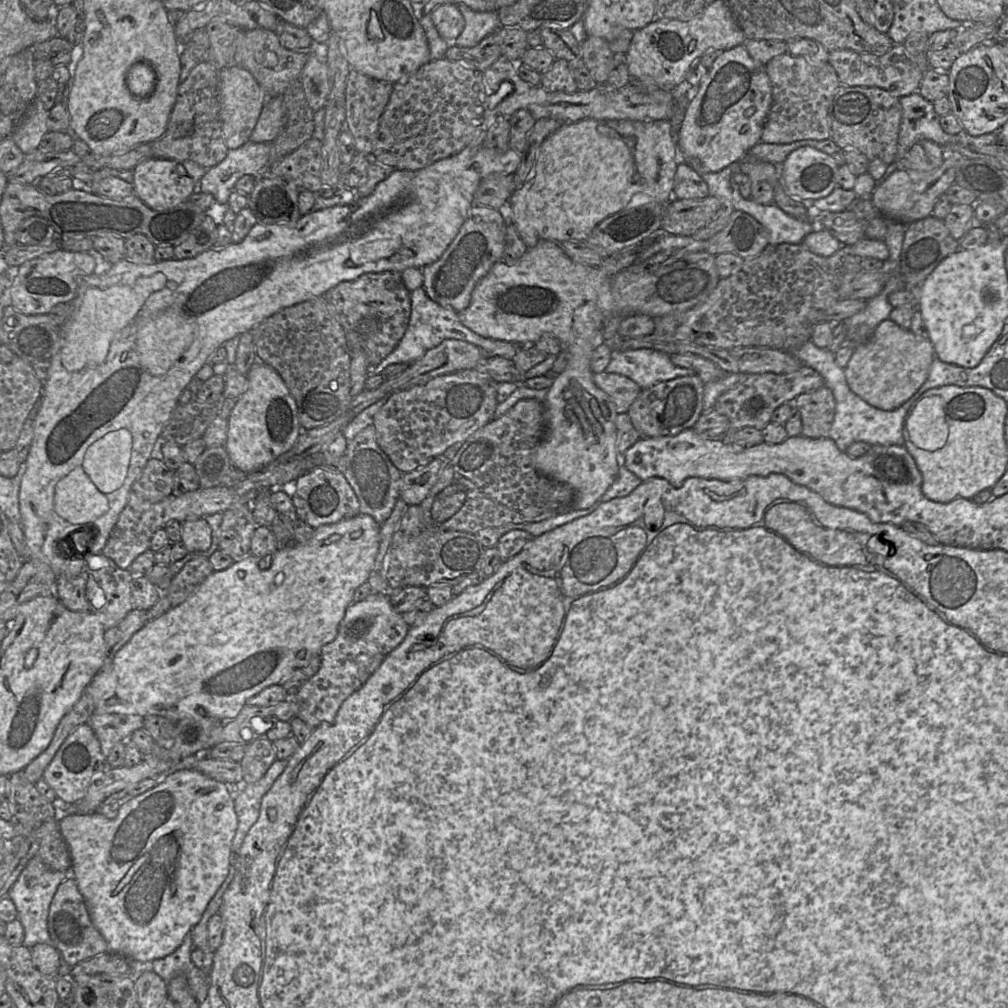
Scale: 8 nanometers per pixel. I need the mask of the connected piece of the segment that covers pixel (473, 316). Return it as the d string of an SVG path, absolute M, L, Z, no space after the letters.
M540 240L535 247L528 248L526 253L514 264L509 265L503 259L496 262L491 267L489 272L477 283L473 289L469 306L465 310L458 313L461 322L466 327L482 337L516 343L525 347L528 345L534 345L534 343L536 343L542 335L551 334L559 340L561 349L566 350L566 352L569 353L569 360L566 368L561 373L554 376L553 384L549 388L543 403L545 414L545 432L543 438L533 452L533 466L542 475L547 476L557 482L567 484L573 489L575 497L572 505L569 508L573 510L583 510L590 508L613 484L619 472L620 457L616 449L617 430L615 425L618 413L610 397L595 384L593 380L594 373L591 370L591 359L593 352L599 344L603 343L602 334L607 317L599 308L598 300L601 291L607 291L607 286L611 291L611 277L604 274L601 269L572 260L564 252L560 243L550 240Z

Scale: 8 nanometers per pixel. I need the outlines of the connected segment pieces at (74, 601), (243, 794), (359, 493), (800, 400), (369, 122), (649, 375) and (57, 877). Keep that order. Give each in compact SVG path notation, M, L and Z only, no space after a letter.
M85 574L76 577L59 576L56 584L56 596L71 611L91 612L86 597L87 579Z
M276 759L263 777L254 783L230 785L234 793L234 808L238 820L231 846L233 853L239 851L247 832L257 821L262 798L282 774L287 766L287 762L288 760L286 759Z
M373 424L364 428L348 442L345 453L348 458L348 467L343 475L358 498L359 513L369 515L378 524L383 524L400 498L403 473L379 447Z
M827 386L797 396L793 406L801 414L802 436L812 439L829 436L835 417L836 403L832 391Z
M350 69L345 88L345 130L353 136L357 153L371 156L379 119L389 101L393 84Z
M649 348L613 349L611 360L605 371L624 375L642 389L659 382L694 374L688 368L673 364L667 353Z
M39 857L28 861L18 879L8 891L8 897L13 901L17 918L24 928L23 945L28 948L36 944L52 944L47 927L47 919L51 901L59 885L70 876L70 872L54 871L45 865Z

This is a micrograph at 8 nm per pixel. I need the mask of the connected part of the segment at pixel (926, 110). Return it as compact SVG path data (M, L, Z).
M919 91L899 98L902 118L898 136L896 160L905 157L909 149L923 139L932 140L940 146L947 144L989 145L999 143L1000 129L980 136L972 136L964 129L957 135L944 132L940 116L935 112L933 102L926 100Z

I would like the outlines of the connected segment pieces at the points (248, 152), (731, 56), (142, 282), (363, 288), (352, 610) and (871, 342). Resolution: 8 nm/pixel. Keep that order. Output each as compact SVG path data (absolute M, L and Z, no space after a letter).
M247 141L236 149L228 149L226 157L207 169L199 181L201 192L210 193L219 204L227 204L235 183L243 175L258 177L270 163L271 143Z
M743 45L721 52L701 80L695 97L685 111L677 142L679 153L685 162L687 159L698 160L705 172L718 172L742 160L761 140L771 104L772 87L765 65L755 62Z
M155 273L146 278L140 278L132 286L113 285L107 289L89 288L79 307L72 307L66 319L67 338L62 347L62 363L70 372L77 372L86 367L101 364L108 354L114 335L127 326L138 314L147 298L161 290L166 284L163 273Z
M371 272L355 280L343 281L323 295L334 307L349 350L362 350L370 368L376 367L402 339L411 314L411 292L406 288L401 273Z
M370 593L363 601L351 603L342 618L335 639L321 649L321 666L293 697L298 703L297 717L311 727L332 722L341 704L379 667L386 656L406 637L410 626L392 606L386 594Z
M887 319L875 328L866 342L856 345L844 373L857 396L875 408L892 411L907 402L924 384L934 358L929 338L916 336Z

